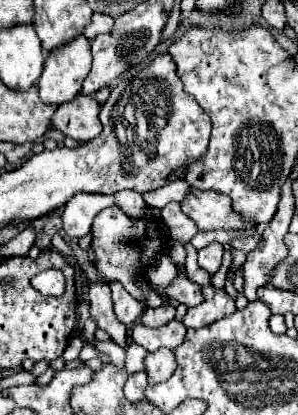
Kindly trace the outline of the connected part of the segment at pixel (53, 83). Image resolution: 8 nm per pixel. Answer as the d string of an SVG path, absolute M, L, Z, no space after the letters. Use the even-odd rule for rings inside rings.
M81 34L81 38L73 38L69 46L61 46L61 50L53 50L53 54L47 54L43 74L39 78L39 96L45 104L63 104L73 100L81 92L81 82L85 74L89 74L91 66L91 46L89 40Z

